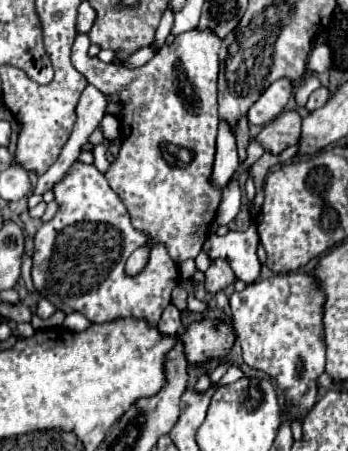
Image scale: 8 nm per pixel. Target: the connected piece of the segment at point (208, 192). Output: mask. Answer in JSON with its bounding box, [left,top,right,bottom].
[71,29,221,277]

